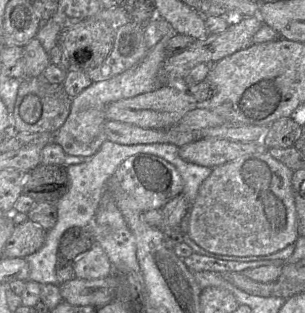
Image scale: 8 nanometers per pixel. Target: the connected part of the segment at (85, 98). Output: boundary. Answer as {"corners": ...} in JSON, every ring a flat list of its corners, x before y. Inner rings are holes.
{"corners":[[155,16,154,18,149,20,144,26,144,31,145,31,144,37,145,37,145,43,146,43,146,55,141,60,140,63,138,63,133,68,131,68,131,69,129,69,129,70,127,70,127,71,125,71,119,75,116,75,110,79,103,80,100,82,93,82,89,87,84,89,78,96,76,96,72,99,71,110,70,110,68,118,66,119,65,123,54,133,54,141,63,148,64,152,67,155,82,156,82,157,89,157,90,156,91,157,99,150,101,145,107,140,107,137,106,137,106,134,104,131,104,125,107,121,107,119,105,117,105,108,108,104,115,102,115,101,118,101,118,100,121,100,121,99,132,98,132,97,135,97,135,96,143,94,143,93,151,92,151,91,157,89,158,87,160,87,162,85,168,85,168,84,160,84,159,83,158,72,159,72,164,60,166,59,166,51,165,51,166,44,176,34,176,31,168,21,166,21,165,19,163,19,159,16]]}

